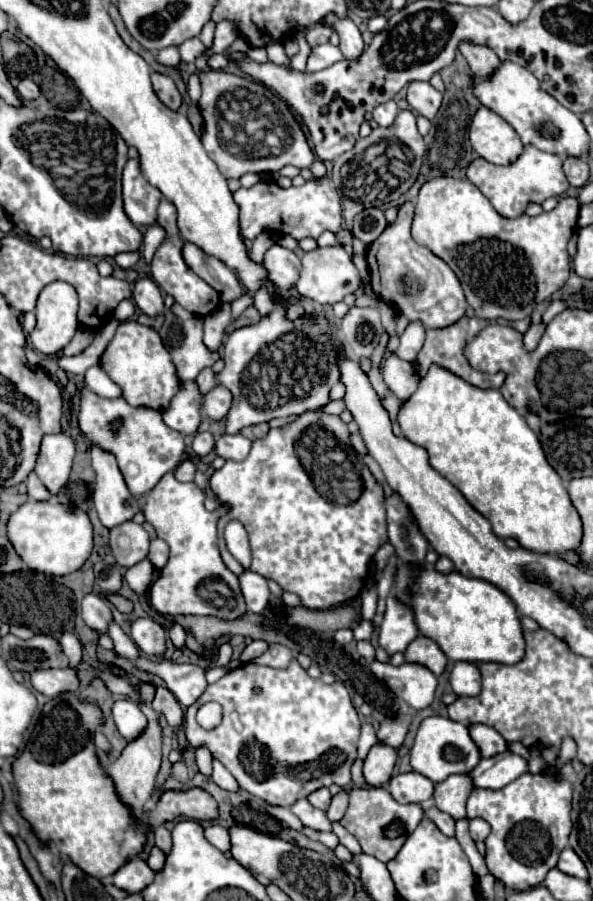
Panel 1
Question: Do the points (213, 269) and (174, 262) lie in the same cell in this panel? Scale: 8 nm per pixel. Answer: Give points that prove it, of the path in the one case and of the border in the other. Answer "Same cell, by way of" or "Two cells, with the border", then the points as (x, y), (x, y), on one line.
Two cells, with the border (184, 241), (183, 255), (186, 264), (204, 282), (207, 282), (220, 294), (221, 303)

